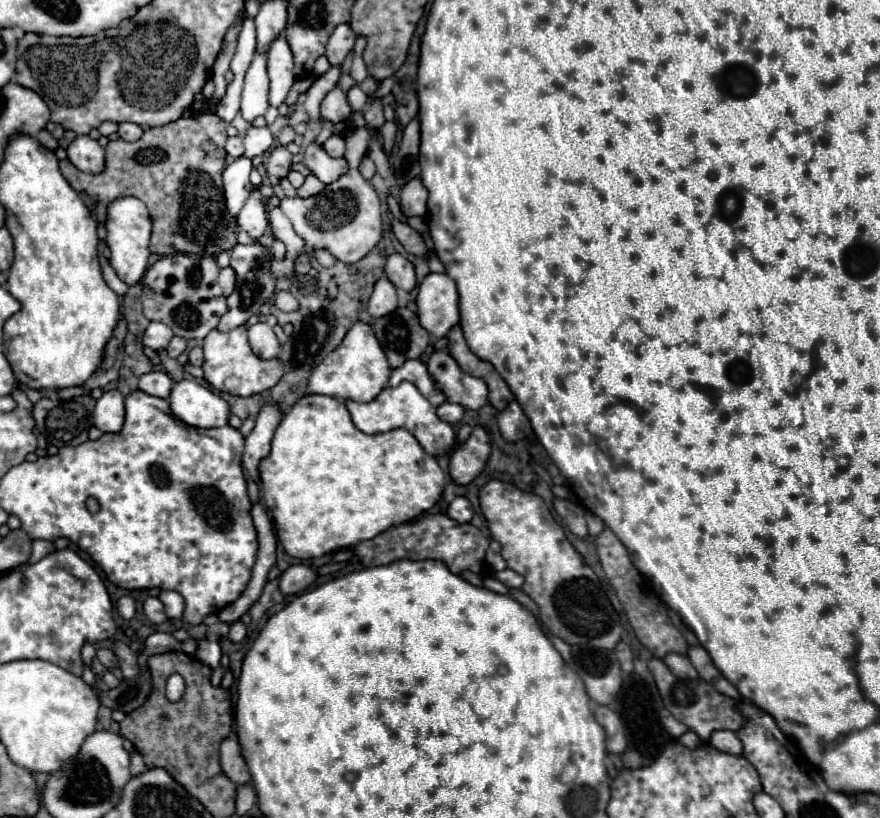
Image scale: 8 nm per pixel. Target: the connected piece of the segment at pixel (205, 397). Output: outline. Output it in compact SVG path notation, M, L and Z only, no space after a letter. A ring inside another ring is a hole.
M180 380L170 392L170 410L176 418L196 428L226 426L230 408L210 388L191 380Z

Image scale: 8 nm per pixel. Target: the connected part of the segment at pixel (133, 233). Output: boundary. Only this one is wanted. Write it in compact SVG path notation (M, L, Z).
M124 196L124 198L116 198L110 206L108 206L108 214L106 214L106 242L110 248L110 264L116 270L116 274L120 276L120 280L124 280L128 286L136 284L142 274L148 268L148 260L150 260L150 234L152 234L152 220L148 214L148 208L142 200L134 198L134 196Z

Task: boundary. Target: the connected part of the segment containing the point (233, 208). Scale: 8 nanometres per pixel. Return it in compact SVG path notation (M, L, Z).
M242 156L224 170L224 198L226 198L226 208L232 216L236 216L242 206L246 204L252 184L250 184L250 170L252 170L252 160Z

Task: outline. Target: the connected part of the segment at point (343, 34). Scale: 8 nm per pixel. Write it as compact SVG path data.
M340 24L334 34L330 36L328 44L326 44L326 58L332 66L336 64L342 64L346 54L354 48L354 42L356 42L356 34L352 32L350 24Z

